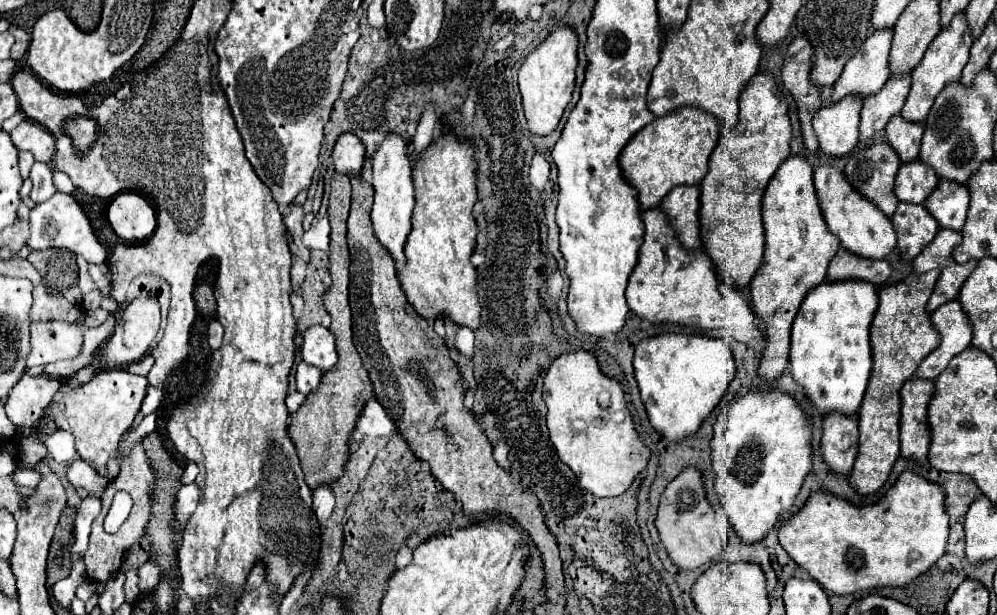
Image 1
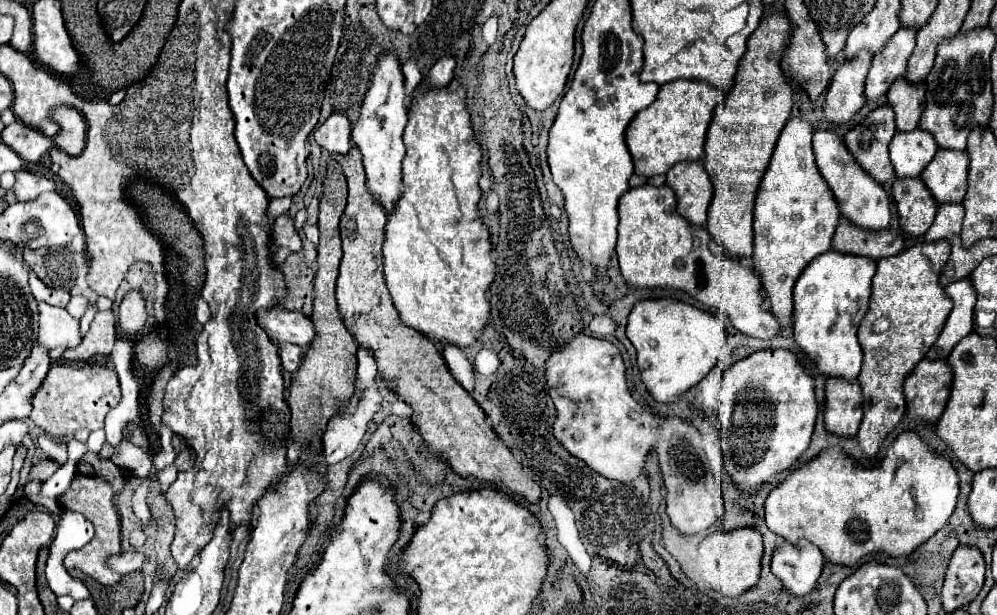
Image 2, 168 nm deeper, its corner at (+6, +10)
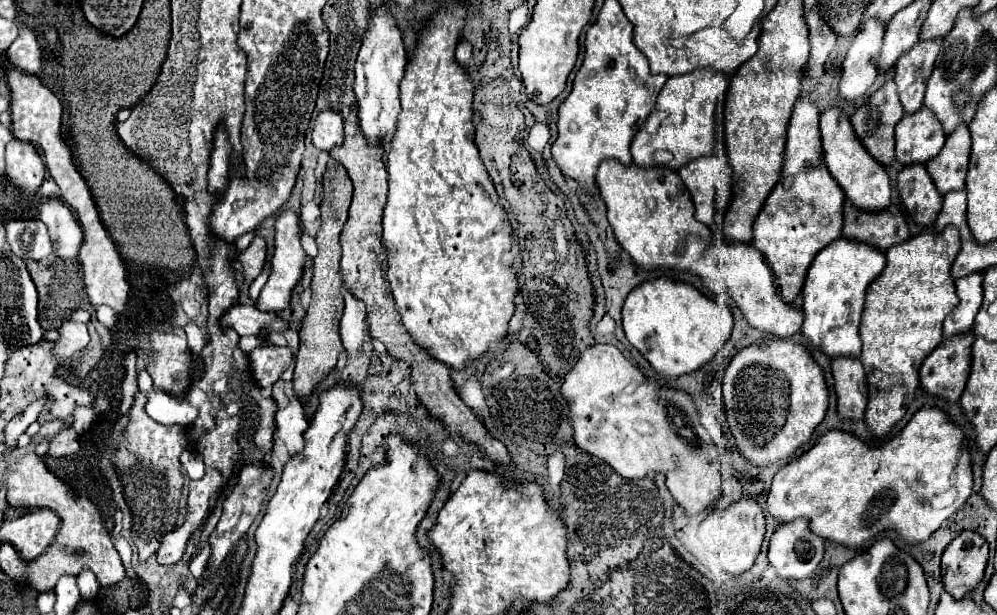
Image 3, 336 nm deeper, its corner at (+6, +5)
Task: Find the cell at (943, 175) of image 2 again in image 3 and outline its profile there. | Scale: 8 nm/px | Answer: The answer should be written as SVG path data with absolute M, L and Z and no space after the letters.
M957 127L953 135L947 137L945 147L939 151L937 157L933 157L933 163L927 163L927 173L931 175L937 191L941 195L949 191L959 191L965 187L965 175L967 175L967 165L969 165L969 155L971 155L971 135L967 127Z

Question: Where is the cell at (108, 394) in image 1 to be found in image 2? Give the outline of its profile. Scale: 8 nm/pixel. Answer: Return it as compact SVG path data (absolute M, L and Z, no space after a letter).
M51 364L45 382L41 382L37 394L33 394L31 398L33 409L29 418L53 438L65 438L79 428L87 430L103 428L107 412L113 406L117 406L119 400L121 400L121 388L119 388L119 378L113 370L99 364L85 368Z

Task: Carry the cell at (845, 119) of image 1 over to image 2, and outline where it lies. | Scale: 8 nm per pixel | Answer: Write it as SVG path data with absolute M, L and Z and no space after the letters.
M861 54L857 62L843 62L835 76L825 98L825 118L831 122L851 120L865 104L865 78L871 66L869 54Z

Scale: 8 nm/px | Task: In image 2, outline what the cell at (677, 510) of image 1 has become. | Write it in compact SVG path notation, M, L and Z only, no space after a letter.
M579 334L563 350L555 352L547 360L547 386L549 386L549 396L557 408L557 422L553 426L553 436L573 456L589 464L589 468L611 480L629 478L629 462L633 462L635 458L635 446L653 446L653 450L657 450L661 460L661 472L667 486L667 514L671 518L671 524L679 532L693 536L699 532L707 532L723 516L723 496L719 480L715 478L709 458L703 450L701 432L697 432L695 426L683 418L659 416L647 412L631 396L625 378L625 364L615 344L587 334Z

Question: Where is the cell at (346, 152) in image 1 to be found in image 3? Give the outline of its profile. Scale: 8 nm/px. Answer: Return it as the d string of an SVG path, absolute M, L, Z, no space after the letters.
M323 111L313 125L313 145L321 151L331 151L343 143L343 117L335 111Z

